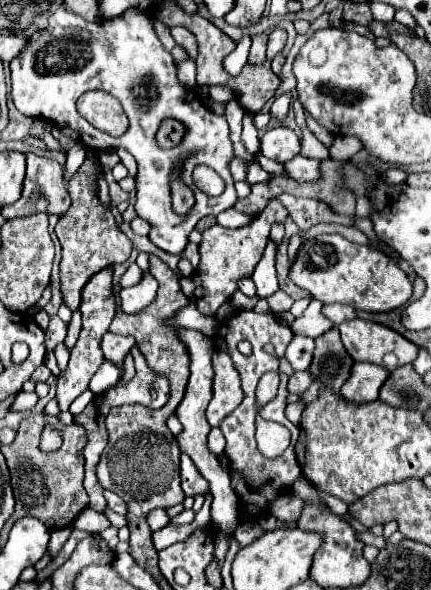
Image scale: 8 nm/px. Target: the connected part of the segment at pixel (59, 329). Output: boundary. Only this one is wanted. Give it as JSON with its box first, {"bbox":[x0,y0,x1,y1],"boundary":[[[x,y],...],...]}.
{"bbox":[45,318,67,352],"boundary":[[[53,318],[53,322],[47,328],[47,340],[45,340],[47,350],[49,352],[55,350],[55,346],[65,340],[65,334],[67,334],[67,324],[63,320],[59,320],[59,318]]]}

